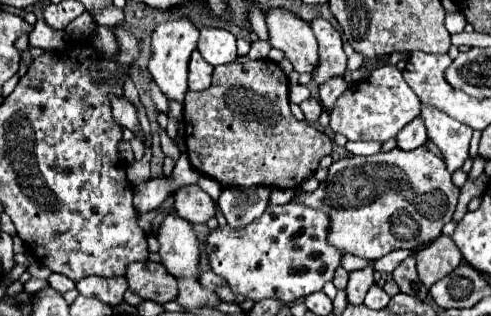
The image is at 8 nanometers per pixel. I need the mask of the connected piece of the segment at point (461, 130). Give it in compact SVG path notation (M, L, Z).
M422 105L420 117L426 121L428 129L428 141L440 147L444 153L444 161L448 171L456 171L464 165L468 157L468 145L472 139L472 127L466 127L460 121L454 121L452 117L444 115L436 107Z

